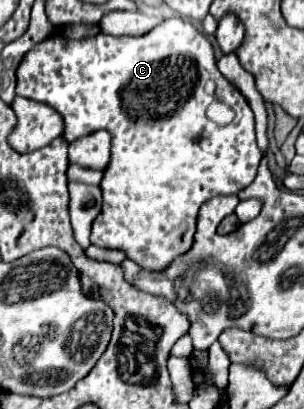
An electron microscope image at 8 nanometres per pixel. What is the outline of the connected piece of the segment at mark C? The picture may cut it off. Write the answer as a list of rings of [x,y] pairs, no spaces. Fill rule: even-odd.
[[[167,19],[167,21],[159,23],[157,27],[153,27],[151,31],[137,35],[137,37],[133,37],[133,35],[115,37],[115,35],[107,35],[103,31],[99,31],[93,37],[85,37],[85,39],[67,39],[59,33],[51,35],[45,41],[37,43],[21,61],[21,65],[17,69],[17,95],[39,101],[39,103],[47,103],[49,107],[53,107],[65,121],[63,139],[67,143],[73,143],[81,135],[93,133],[95,129],[107,129],[111,133],[111,161],[105,167],[103,179],[99,185],[103,191],[103,203],[101,203],[101,213],[95,217],[93,227],[91,227],[91,243],[97,247],[125,251],[127,259],[131,259],[133,263],[137,263],[139,267],[143,267],[149,273],[161,273],[161,271],[169,269],[171,263],[179,255],[189,251],[189,247],[193,243],[193,235],[195,235],[197,213],[205,201],[209,201],[217,195],[237,195],[241,189],[251,185],[257,175],[261,153],[255,143],[253,111],[249,109],[243,95],[239,95],[239,91],[235,87],[231,87],[231,83],[227,83],[227,79],[223,79],[223,75],[219,75],[211,43],[185,19]],[[214,101],[221,101],[227,107],[231,105],[229,109],[233,110],[235,116],[229,123],[223,124],[223,119],[215,119],[215,111],[213,111],[213,107],[209,107]]]

